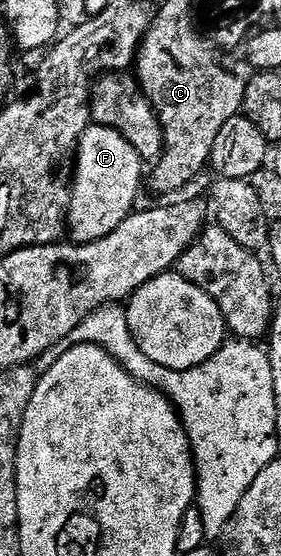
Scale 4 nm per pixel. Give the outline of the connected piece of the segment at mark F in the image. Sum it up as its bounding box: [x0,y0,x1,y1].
[66,125,142,244]

